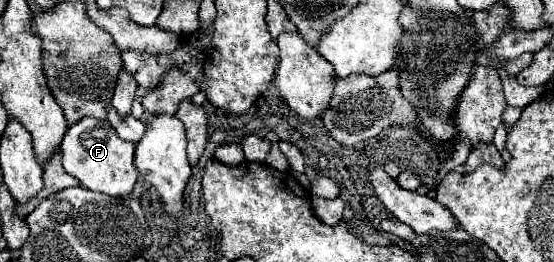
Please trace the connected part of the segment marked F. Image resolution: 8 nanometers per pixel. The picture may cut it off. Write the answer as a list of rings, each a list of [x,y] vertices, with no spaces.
[[[83,117],[73,127],[69,127],[63,137],[61,143],[63,169],[89,191],[125,197],[131,193],[137,181],[137,169],[133,165],[133,149],[135,145],[131,141],[119,139],[119,135],[115,135],[115,129],[107,121]]]

